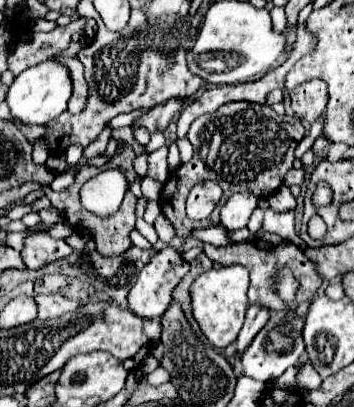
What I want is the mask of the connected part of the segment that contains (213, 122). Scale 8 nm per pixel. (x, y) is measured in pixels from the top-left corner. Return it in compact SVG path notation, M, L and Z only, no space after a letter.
M227 102L219 110L197 118L189 128L189 142L195 148L191 162L181 164L177 170L169 174L169 180L161 192L161 210L175 226L177 236L187 238L189 232L197 226L205 226L203 222L193 222L185 214L185 198L189 190L201 180L213 180L223 188L223 202L243 190L251 190L255 196L265 198L275 192L285 172L293 166L295 148L305 136L303 124L293 116L279 116L269 104L253 104L253 102Z

